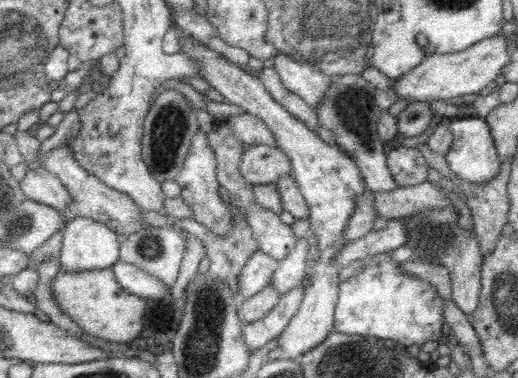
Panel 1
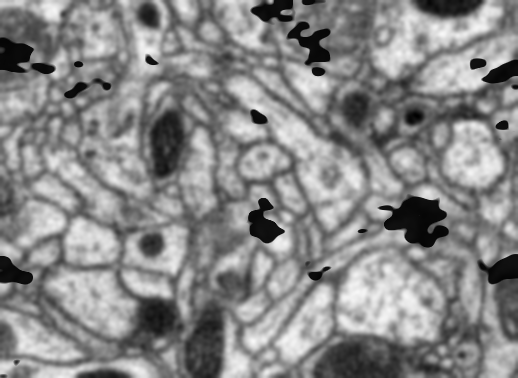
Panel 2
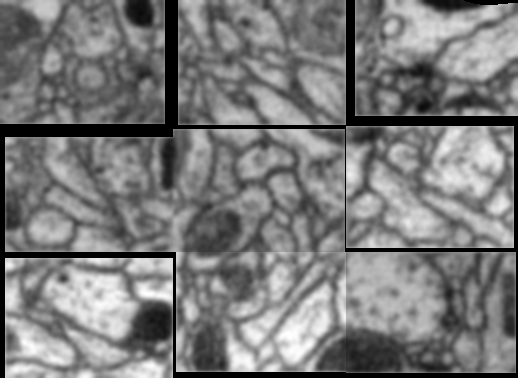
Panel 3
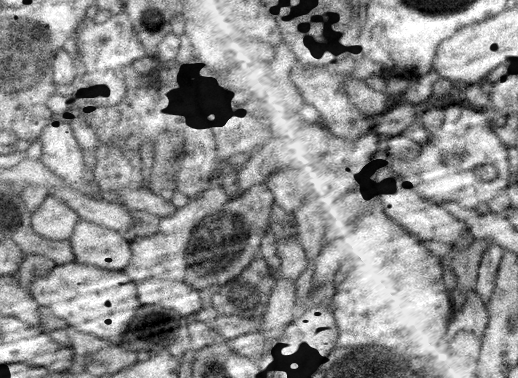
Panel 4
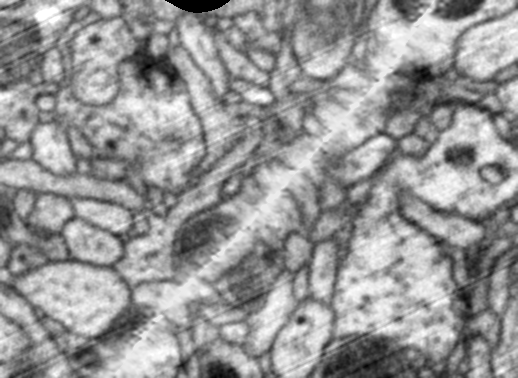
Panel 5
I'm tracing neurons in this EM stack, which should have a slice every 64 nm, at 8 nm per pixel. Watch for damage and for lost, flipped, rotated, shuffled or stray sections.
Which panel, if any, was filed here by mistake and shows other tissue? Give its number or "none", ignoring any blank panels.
none

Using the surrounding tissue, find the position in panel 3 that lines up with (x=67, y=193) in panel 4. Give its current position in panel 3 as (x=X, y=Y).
(x=67, y=196)

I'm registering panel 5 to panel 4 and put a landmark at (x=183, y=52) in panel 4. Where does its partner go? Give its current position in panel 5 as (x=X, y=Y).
(x=173, y=51)

